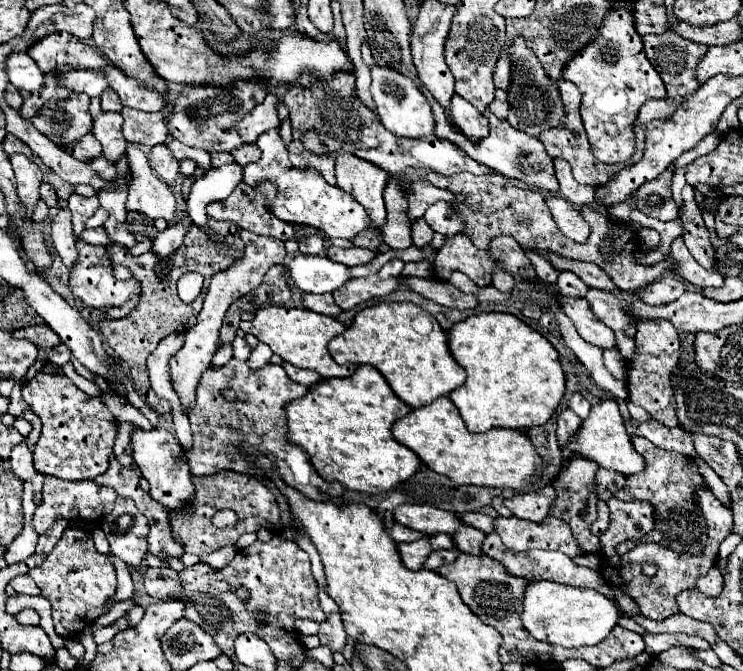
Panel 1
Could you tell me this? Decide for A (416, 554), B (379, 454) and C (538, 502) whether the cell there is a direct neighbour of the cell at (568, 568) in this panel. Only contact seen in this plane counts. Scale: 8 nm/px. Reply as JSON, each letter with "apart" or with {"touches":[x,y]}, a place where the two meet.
{"A":"apart","B":"apart","C":"apart"}

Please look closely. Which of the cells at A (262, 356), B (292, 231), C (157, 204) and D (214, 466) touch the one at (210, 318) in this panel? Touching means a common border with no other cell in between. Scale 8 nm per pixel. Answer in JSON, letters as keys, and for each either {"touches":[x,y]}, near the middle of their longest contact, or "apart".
{"A":"apart","B":{"touches":[262,235]},"C":"apart","D":{"touches":[196,385]}}

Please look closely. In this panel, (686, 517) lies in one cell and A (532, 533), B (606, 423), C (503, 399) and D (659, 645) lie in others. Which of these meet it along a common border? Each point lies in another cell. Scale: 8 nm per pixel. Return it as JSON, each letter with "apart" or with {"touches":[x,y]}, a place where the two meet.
{"A":"apart","B":{"touches":[640,454]},"C":"apart","D":"apart"}

